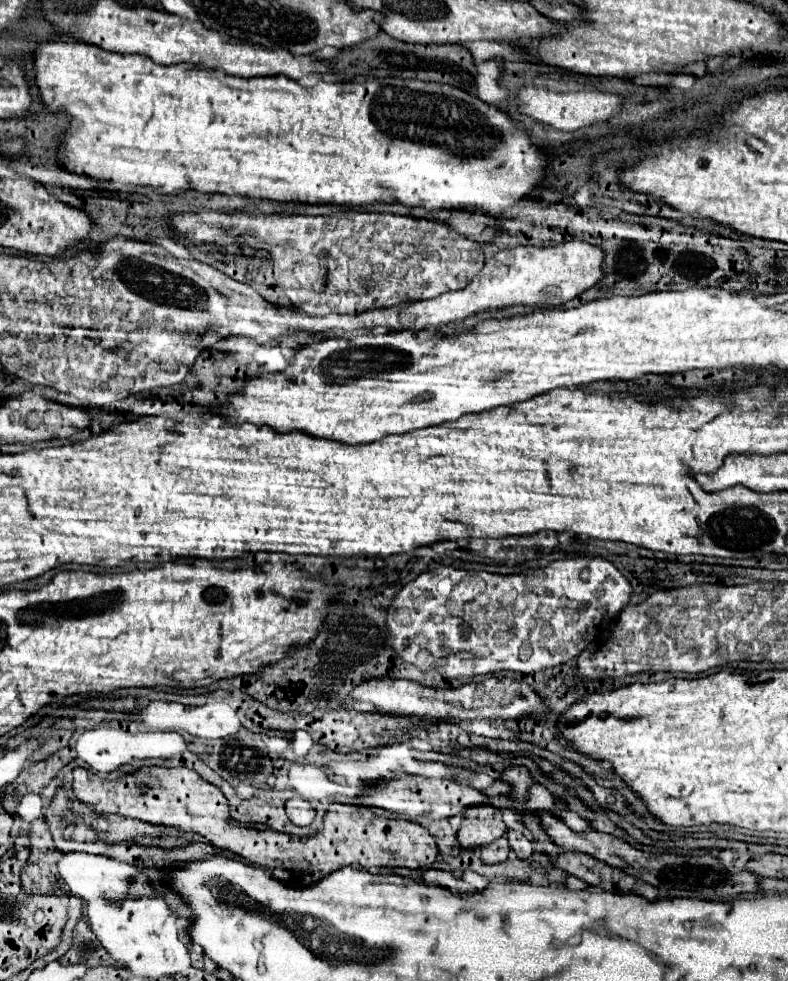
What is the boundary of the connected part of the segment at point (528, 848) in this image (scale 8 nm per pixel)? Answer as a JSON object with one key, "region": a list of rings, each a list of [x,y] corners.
{"region":[[[508,830],[506,836],[510,842],[510,848],[516,852],[518,858],[530,858],[532,856],[532,842],[520,830]]]}

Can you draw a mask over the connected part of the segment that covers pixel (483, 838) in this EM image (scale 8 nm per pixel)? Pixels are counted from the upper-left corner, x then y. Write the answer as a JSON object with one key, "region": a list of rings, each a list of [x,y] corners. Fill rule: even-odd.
{"region":[[[496,806],[466,808],[462,812],[462,826],[458,830],[458,842],[462,848],[478,848],[506,834],[502,810]]]}

